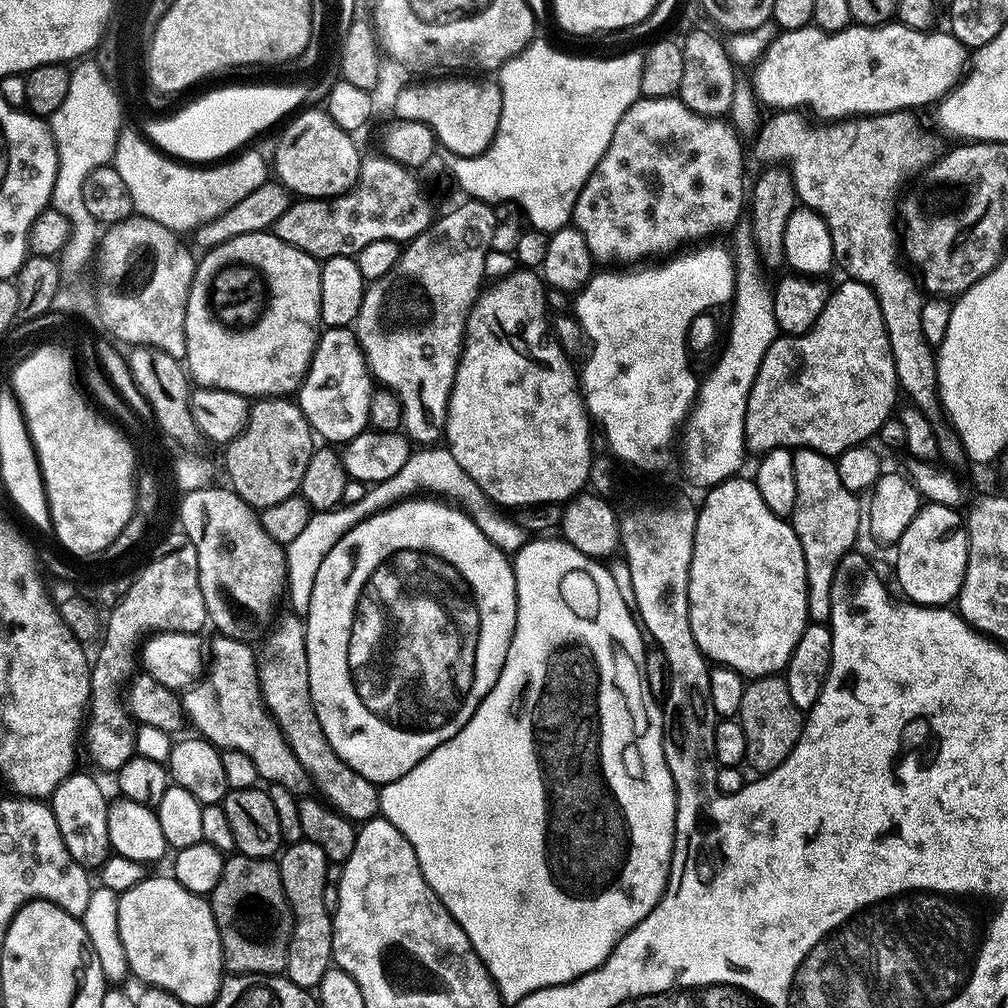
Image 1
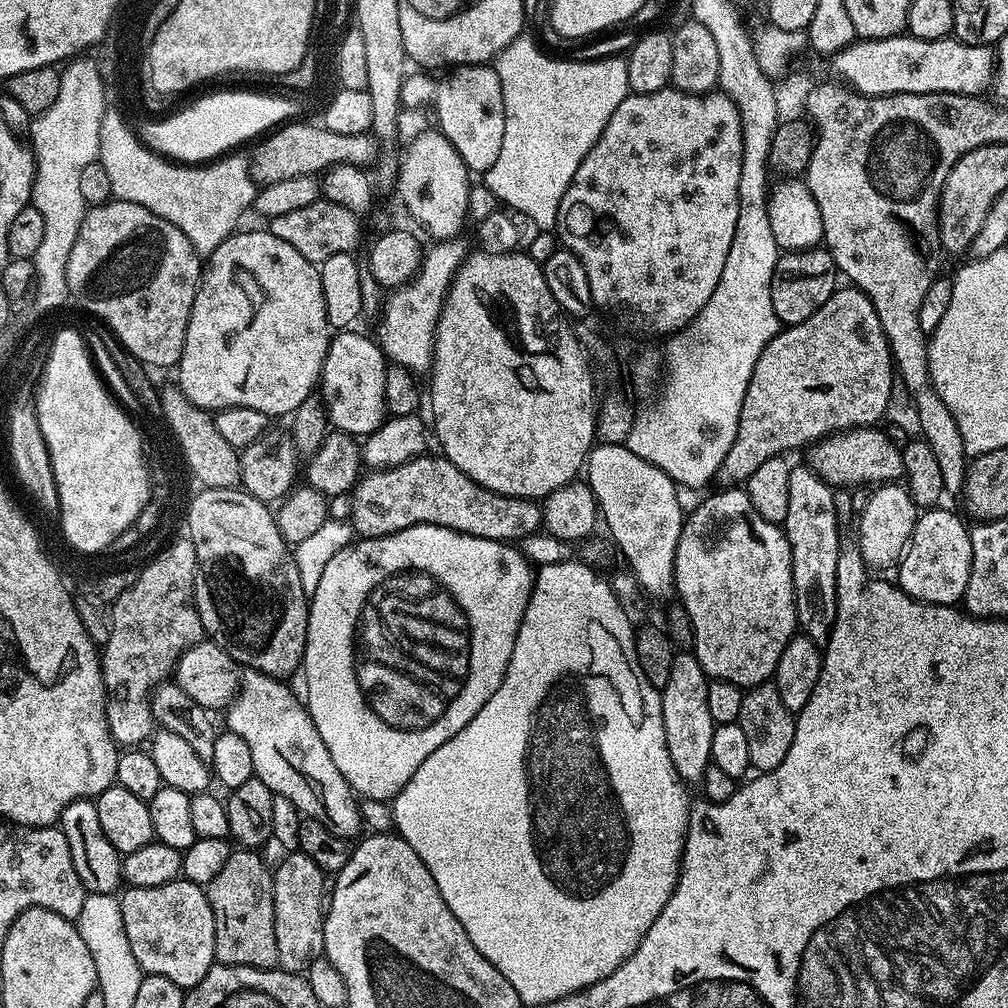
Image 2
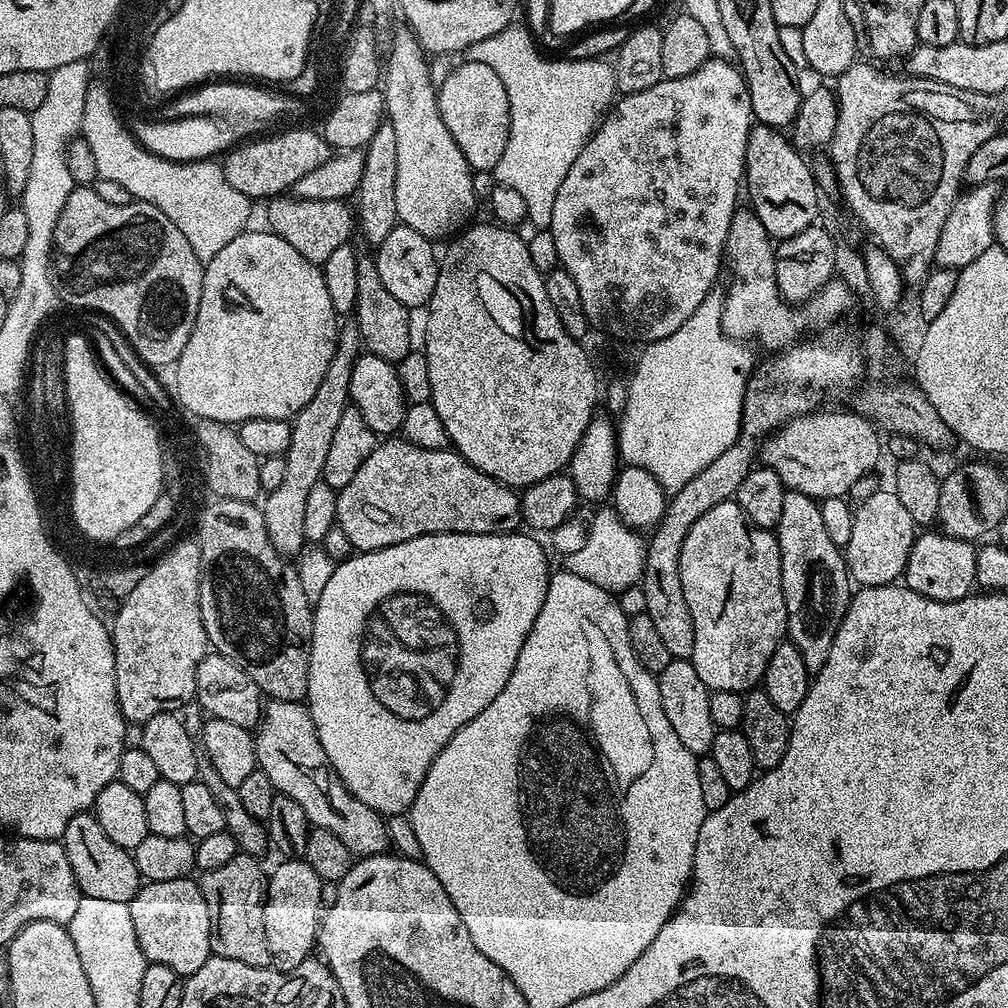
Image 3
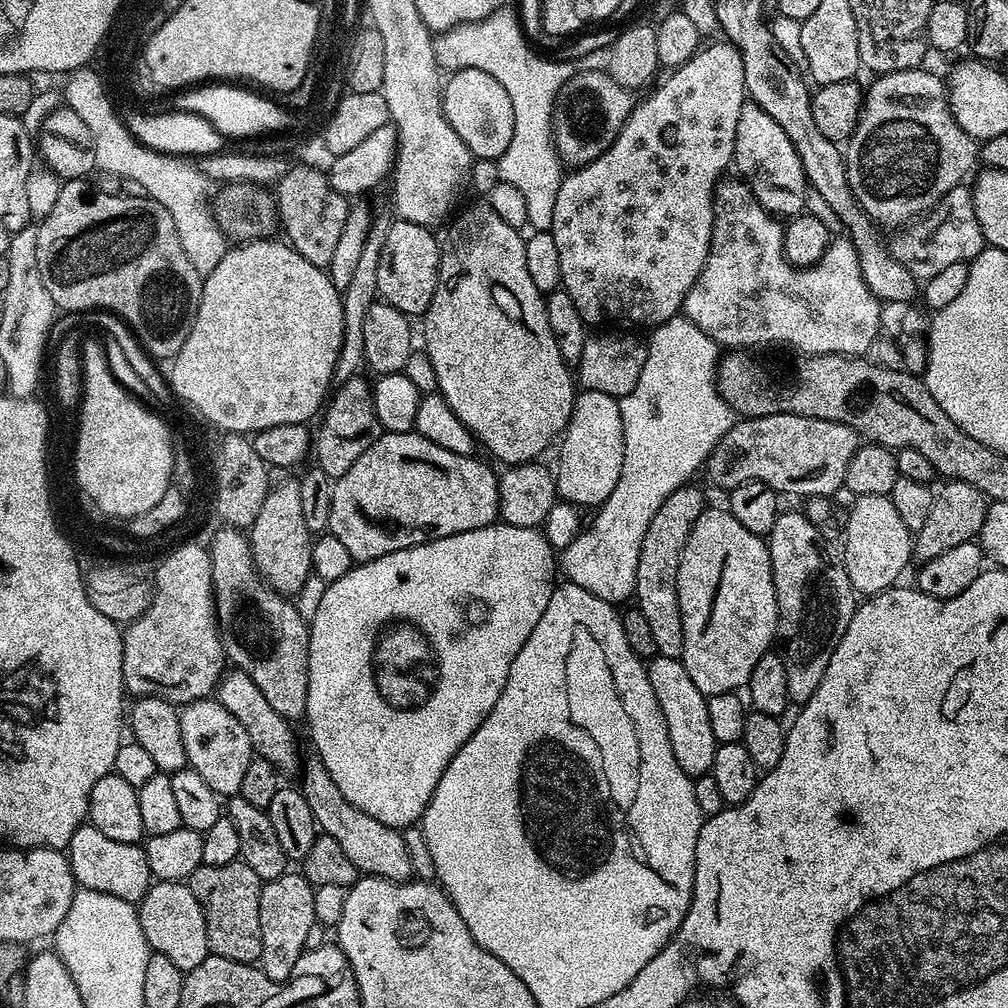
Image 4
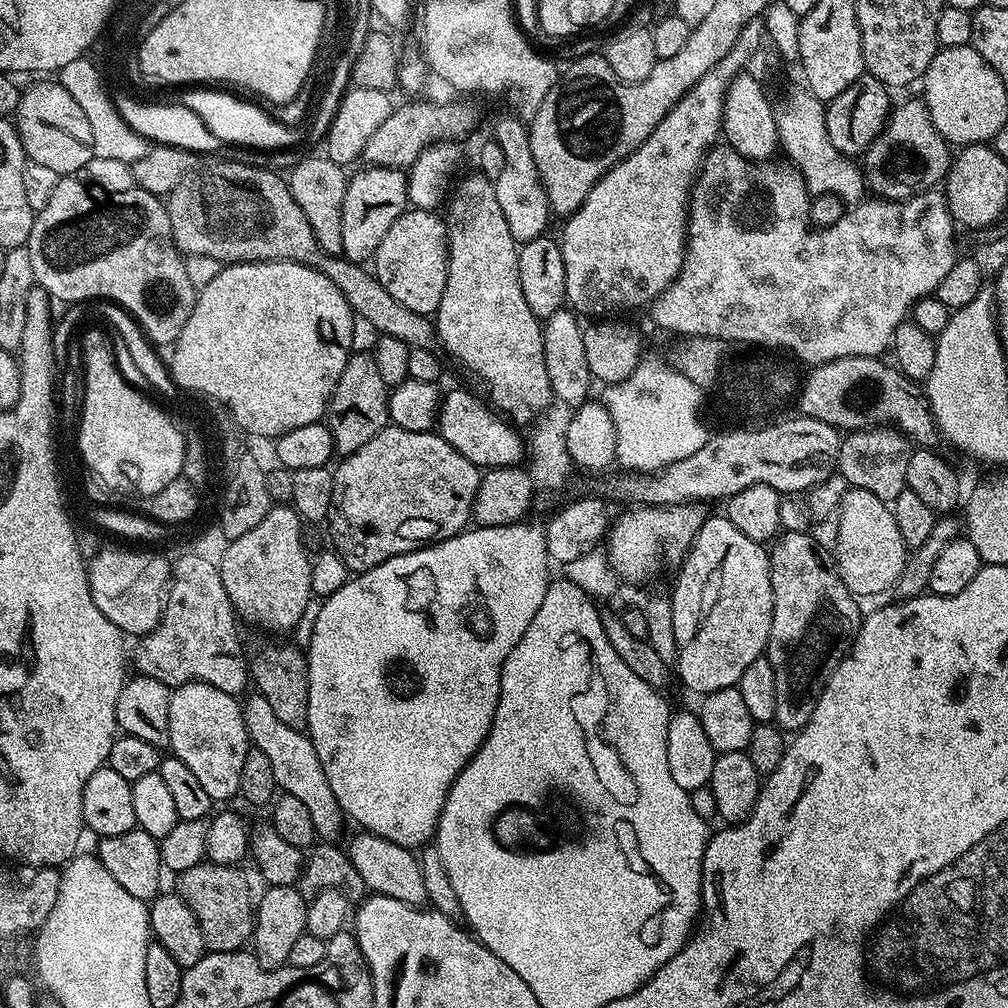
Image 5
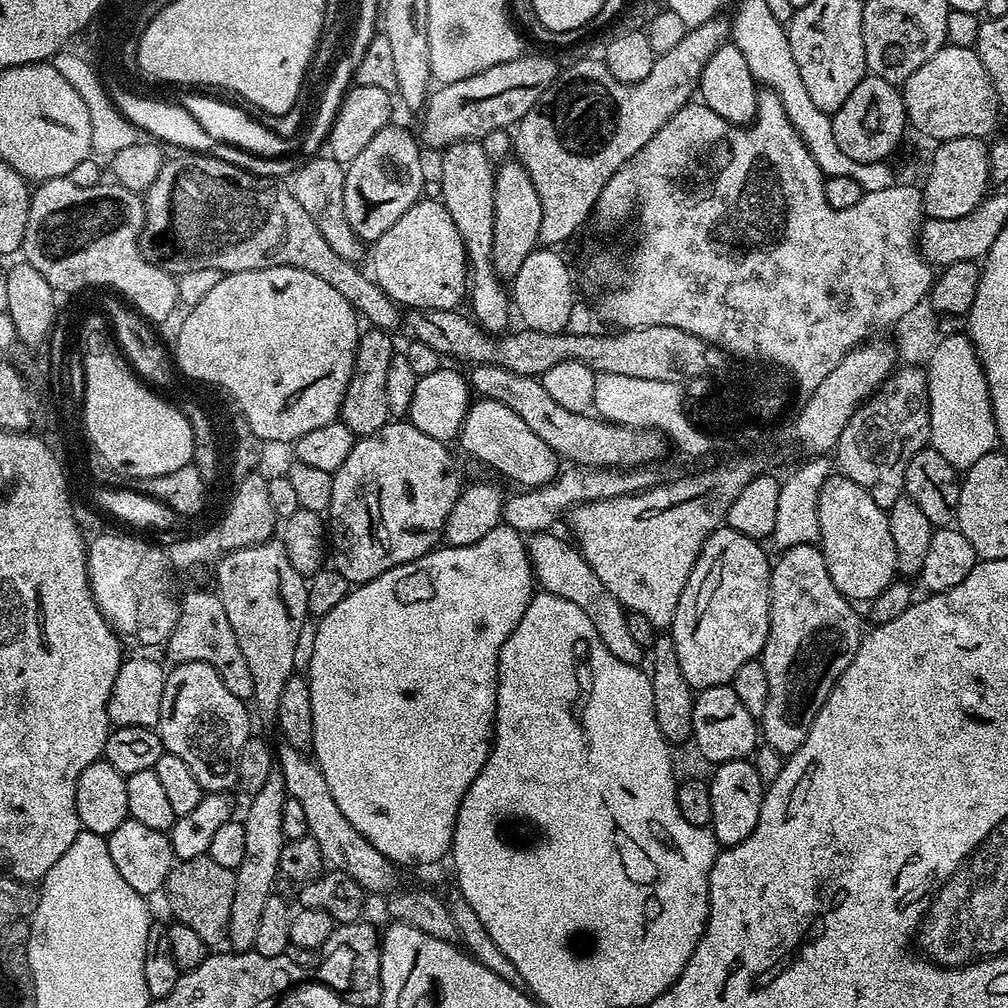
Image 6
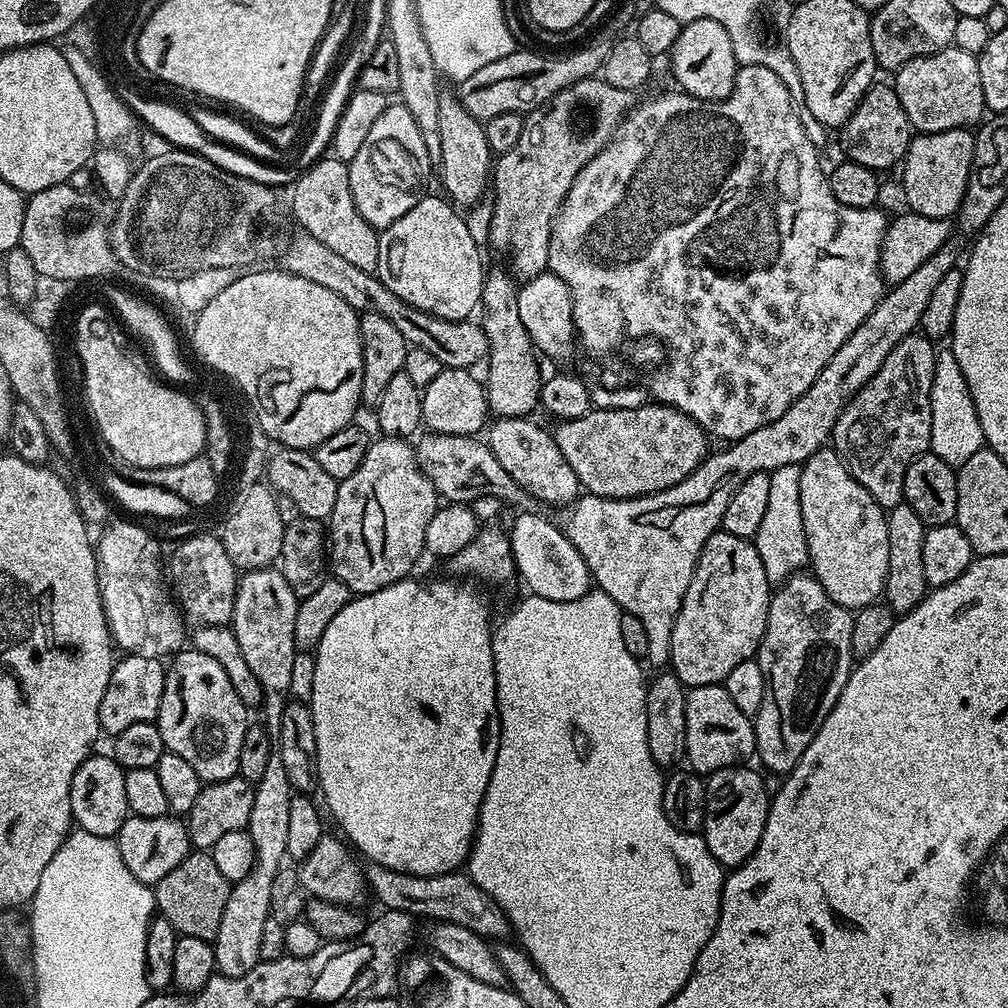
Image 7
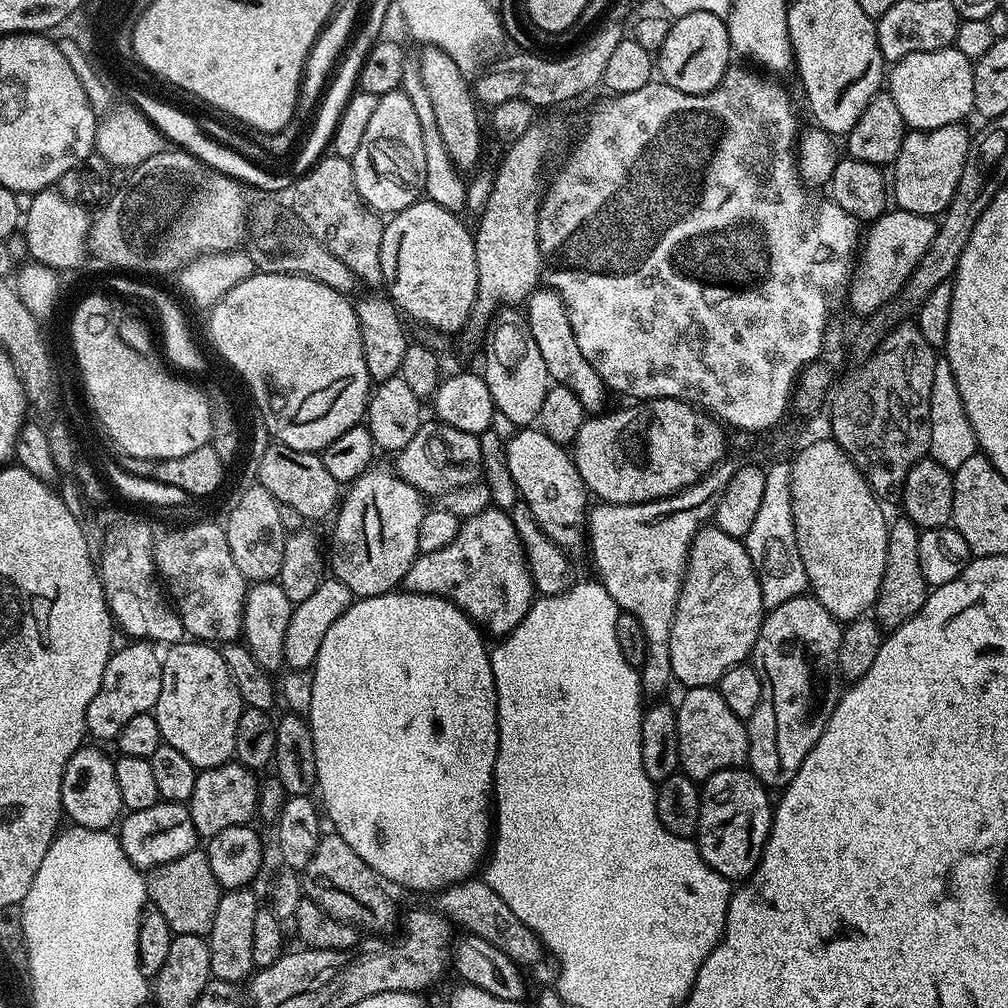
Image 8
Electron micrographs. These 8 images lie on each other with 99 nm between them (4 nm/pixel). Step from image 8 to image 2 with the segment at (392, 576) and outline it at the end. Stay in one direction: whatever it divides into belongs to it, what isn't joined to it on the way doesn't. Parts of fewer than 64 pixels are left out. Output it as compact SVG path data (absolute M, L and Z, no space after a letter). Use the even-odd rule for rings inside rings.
M432 455L415 456L393 468L369 471L357 483L350 496L350 523L361 537L385 536L415 524L437 524L501 542L519 542L541 531L542 508L537 501L494 494L462 474L443 455Z

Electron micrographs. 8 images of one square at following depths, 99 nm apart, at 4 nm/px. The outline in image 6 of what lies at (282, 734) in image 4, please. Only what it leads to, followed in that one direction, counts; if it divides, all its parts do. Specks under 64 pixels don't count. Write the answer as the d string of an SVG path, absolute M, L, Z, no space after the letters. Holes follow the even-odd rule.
M281 743L279 747L278 771L284 775L284 785L291 800L302 805L302 811L306 813L308 835L314 838L314 842L318 842L318 850L325 865L342 874L350 874L350 878L354 878L354 882L358 882L365 893L395 893L401 887L401 869L378 850L374 850L374 846L366 842L366 838L362 838L354 826L350 826L346 814L338 810L338 802L334 802L334 794L330 794L330 786L326 786L326 778L315 759L308 752L299 752L289 744Z

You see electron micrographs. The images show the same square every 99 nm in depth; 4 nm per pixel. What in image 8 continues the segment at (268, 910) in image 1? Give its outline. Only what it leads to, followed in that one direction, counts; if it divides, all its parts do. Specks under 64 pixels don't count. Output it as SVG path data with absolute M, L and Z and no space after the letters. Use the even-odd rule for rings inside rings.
M204 850L182 854L182 858L174 858L174 862L159 864L146 876L146 896L151 907L162 910L162 918L166 918L170 930L178 936L207 937L214 926L221 895L221 886L214 878L214 870L210 870Z

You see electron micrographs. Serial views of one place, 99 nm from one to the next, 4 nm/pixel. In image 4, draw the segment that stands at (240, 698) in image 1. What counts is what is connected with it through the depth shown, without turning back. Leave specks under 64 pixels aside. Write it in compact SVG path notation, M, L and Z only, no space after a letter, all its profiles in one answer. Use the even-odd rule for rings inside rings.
M318 758L311 759L303 761L304 781L299 781L298 787L304 793L306 802L310 802L310 810L314 810L319 831L334 838L334 842L342 846L346 858L354 862L357 873L384 876L388 880L401 882L409 879L413 871L410 854L406 854L403 831L378 822L378 818L370 818L370 814L362 814L358 806L350 806L350 802L342 798L342 790L338 790L338 786L330 778L324 763Z

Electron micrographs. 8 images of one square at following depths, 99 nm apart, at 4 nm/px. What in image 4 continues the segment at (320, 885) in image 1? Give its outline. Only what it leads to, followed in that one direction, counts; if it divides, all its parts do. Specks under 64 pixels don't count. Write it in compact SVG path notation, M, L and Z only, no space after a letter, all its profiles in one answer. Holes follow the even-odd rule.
M286 870L278 878L265 880L260 885L258 918L262 921L262 954L260 971L274 982L282 983L292 976L298 958L305 955L308 935L316 924L317 889L299 871Z

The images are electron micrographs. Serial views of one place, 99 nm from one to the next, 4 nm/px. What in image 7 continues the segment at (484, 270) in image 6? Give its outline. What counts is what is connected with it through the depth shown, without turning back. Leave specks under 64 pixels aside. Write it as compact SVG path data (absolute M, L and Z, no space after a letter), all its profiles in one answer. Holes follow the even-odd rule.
M441 91L438 98L438 138L440 139L440 180L444 183L447 199L453 205L476 204L490 188L490 173L494 168L494 154L486 142L484 124L462 106L455 91Z

